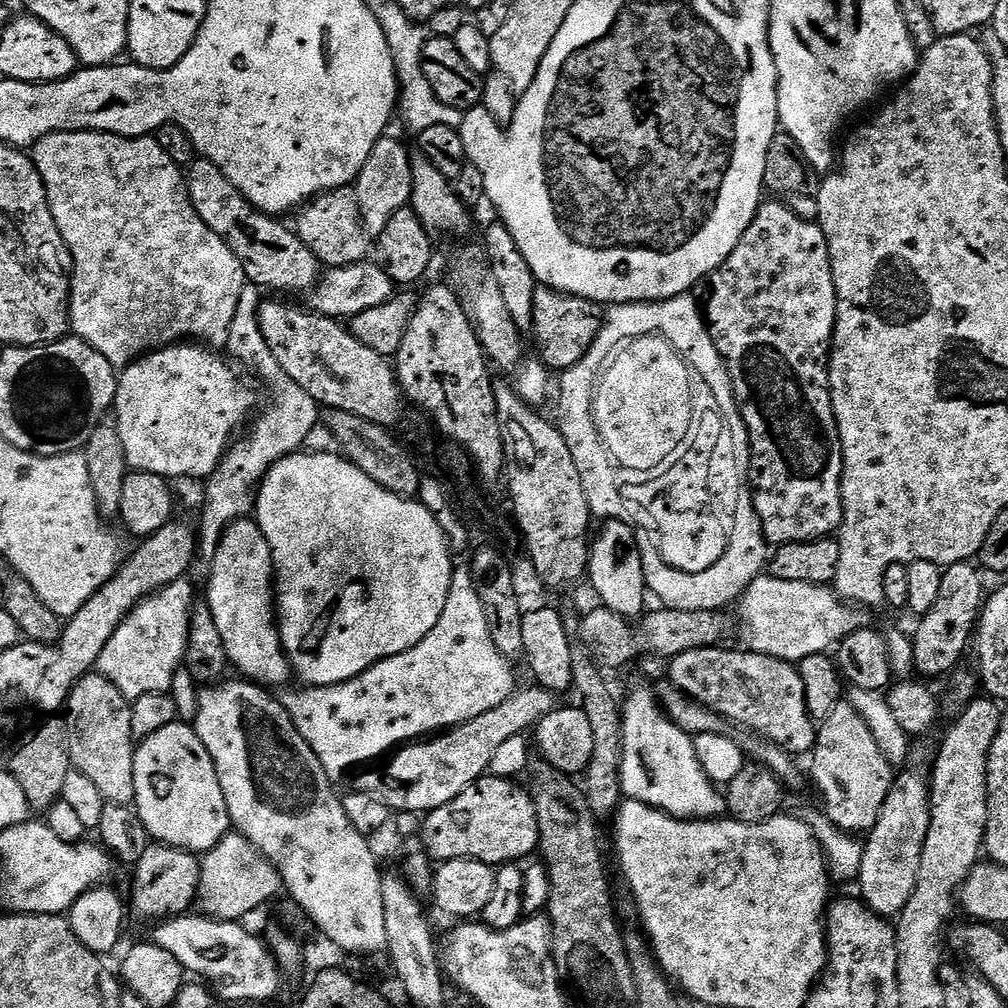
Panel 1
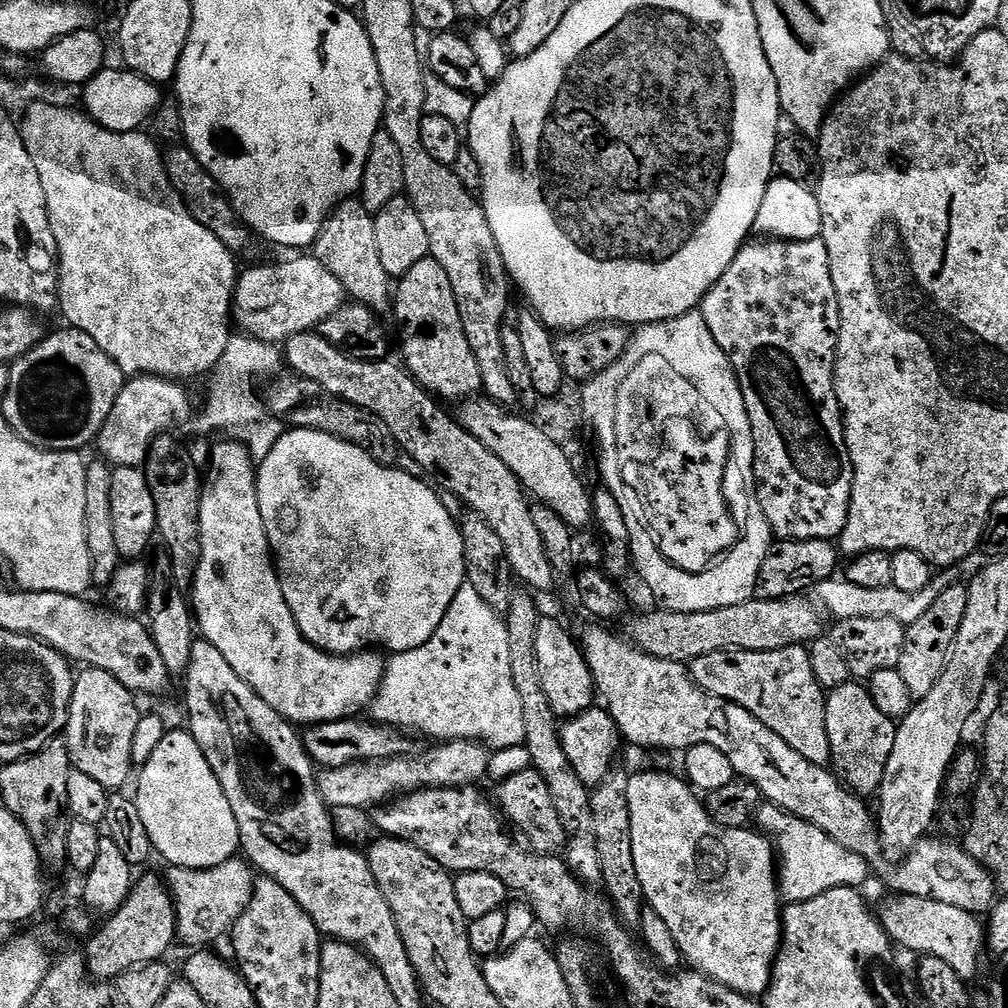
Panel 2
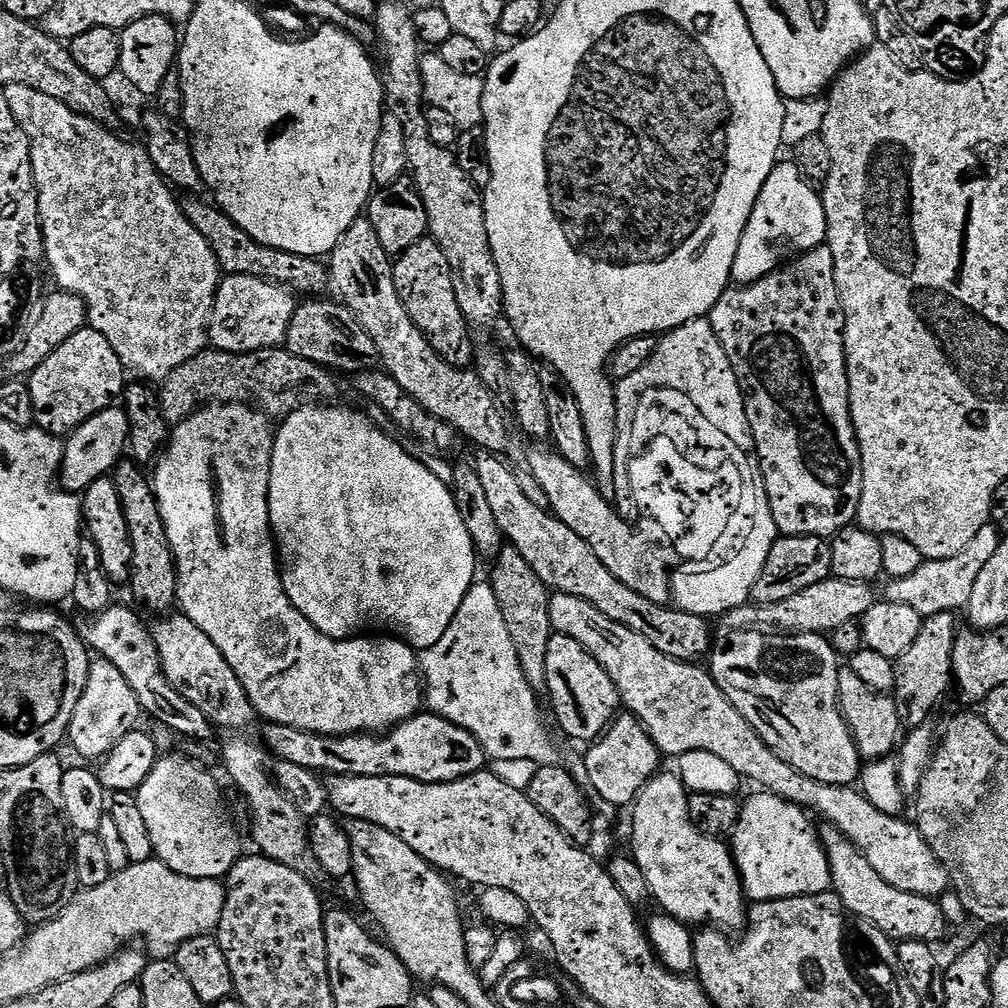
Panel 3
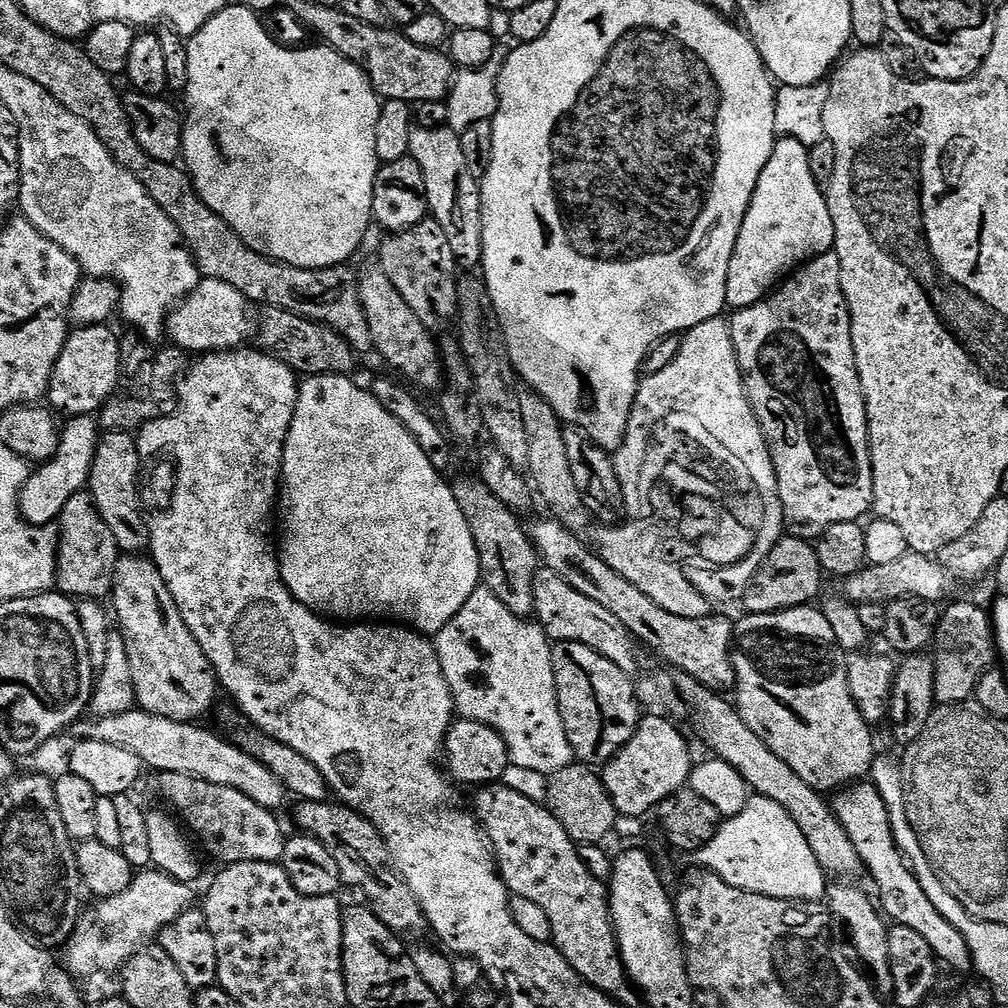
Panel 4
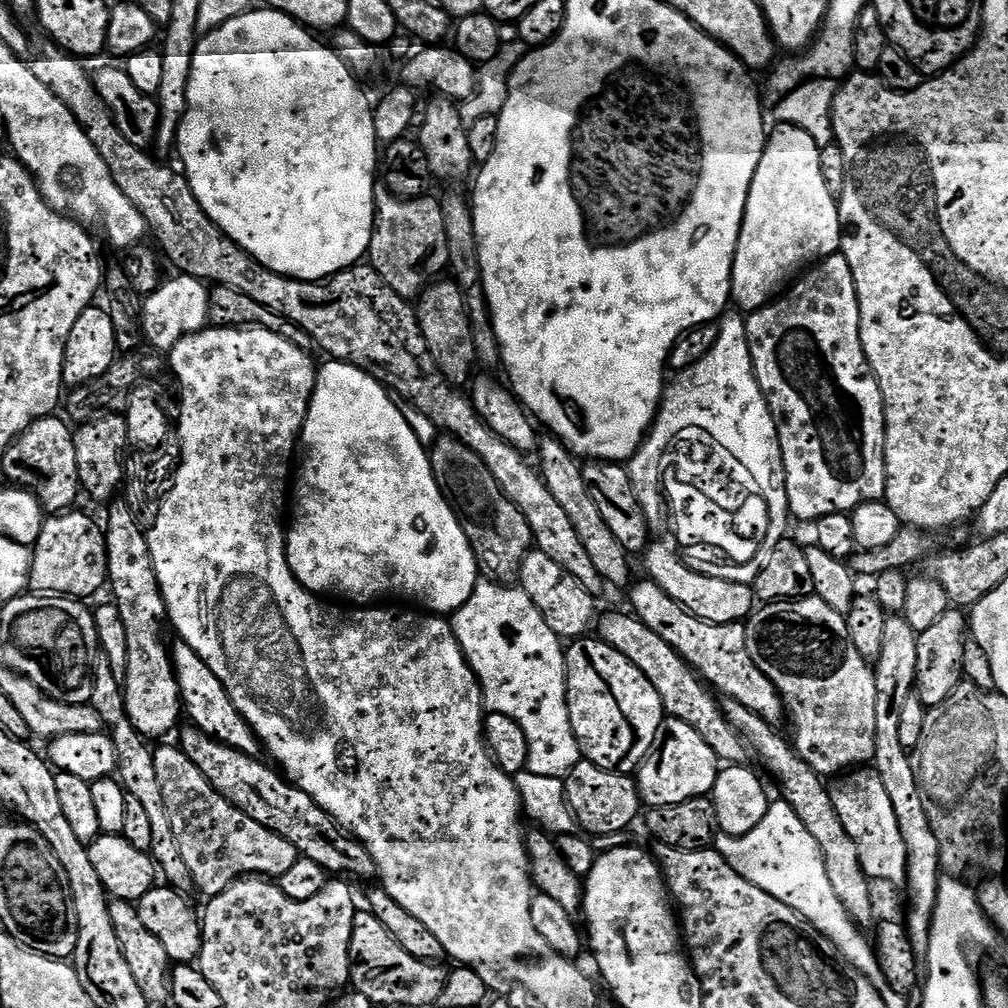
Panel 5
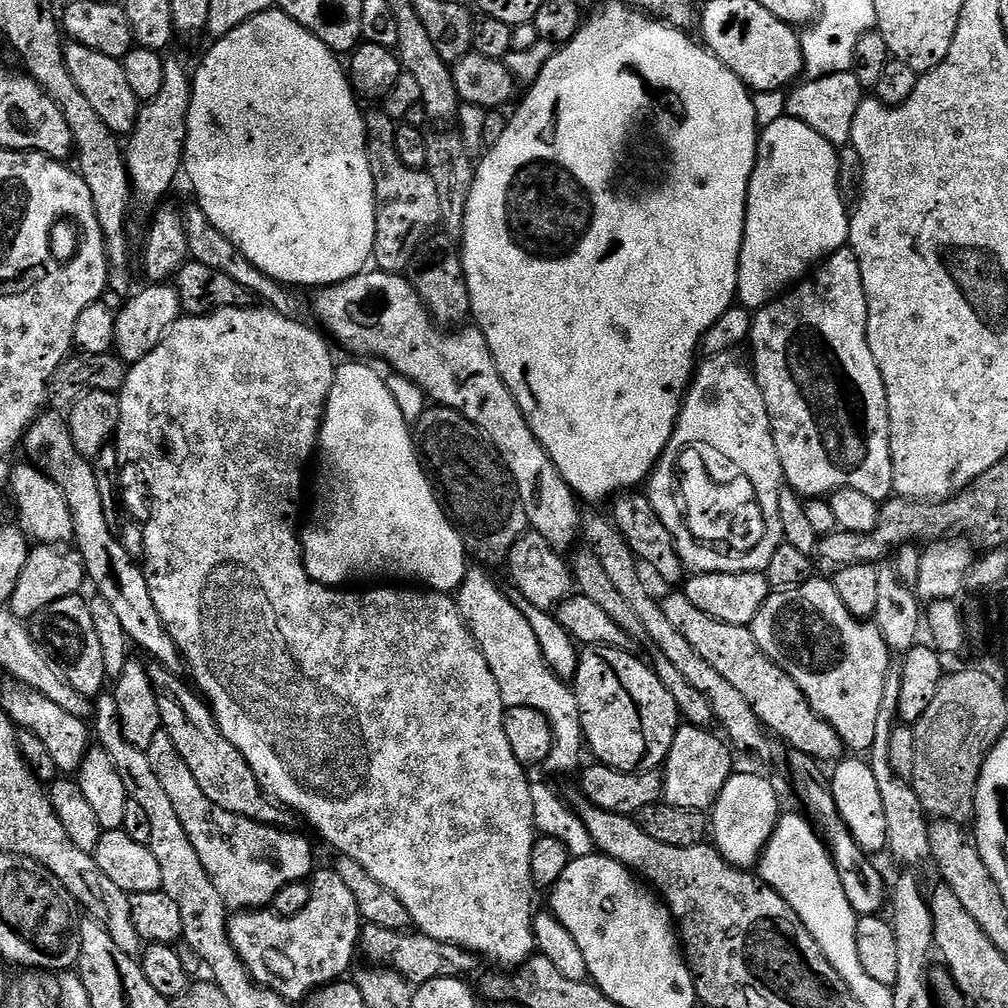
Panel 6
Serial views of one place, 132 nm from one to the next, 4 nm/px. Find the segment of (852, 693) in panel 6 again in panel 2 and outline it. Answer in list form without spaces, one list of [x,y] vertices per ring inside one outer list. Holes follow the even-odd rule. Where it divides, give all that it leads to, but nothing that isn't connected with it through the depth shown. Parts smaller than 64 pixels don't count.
[[[797,646],[769,652],[715,652],[691,661],[690,671],[692,681],[702,691],[734,702],[742,706],[742,710],[750,710],[750,714],[754,714],[758,722],[774,730],[774,734],[778,734],[778,738],[782,738],[786,746],[794,746],[794,750],[798,750],[798,754],[802,754],[806,762],[831,765],[832,747],[830,738],[826,738],[826,692],[815,677],[814,667],[811,666],[811,654],[807,647]]]

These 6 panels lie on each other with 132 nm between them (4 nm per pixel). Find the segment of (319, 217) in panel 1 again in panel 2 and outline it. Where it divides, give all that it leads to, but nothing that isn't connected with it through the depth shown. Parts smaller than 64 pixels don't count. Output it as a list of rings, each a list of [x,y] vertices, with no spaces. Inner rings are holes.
[[[359,198],[343,200],[322,226],[314,245],[314,255],[326,270],[330,270],[330,274],[334,274],[334,278],[338,278],[338,282],[342,282],[345,293],[355,303],[365,304],[373,312],[384,314],[387,308],[389,311],[394,288],[382,267],[378,242],[374,242],[375,221],[375,215],[366,210]]]

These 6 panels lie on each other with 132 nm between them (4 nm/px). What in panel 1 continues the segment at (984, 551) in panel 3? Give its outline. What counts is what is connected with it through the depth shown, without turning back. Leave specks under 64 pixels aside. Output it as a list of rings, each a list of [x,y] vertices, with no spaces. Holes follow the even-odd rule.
[[[761,574],[741,594],[740,640],[749,652],[766,654],[789,664],[835,649],[857,628],[865,627],[865,613],[843,601],[831,587],[806,582],[782,582],[771,574]]]

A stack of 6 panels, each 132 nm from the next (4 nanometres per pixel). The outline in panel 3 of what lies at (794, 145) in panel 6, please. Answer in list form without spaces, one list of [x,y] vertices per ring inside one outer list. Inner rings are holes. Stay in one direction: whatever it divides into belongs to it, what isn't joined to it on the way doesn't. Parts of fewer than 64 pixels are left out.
[[[795,162],[777,163],[754,202],[742,242],[738,242],[732,280],[740,286],[758,282],[785,262],[821,247],[827,238],[826,210],[821,193],[804,181]]]

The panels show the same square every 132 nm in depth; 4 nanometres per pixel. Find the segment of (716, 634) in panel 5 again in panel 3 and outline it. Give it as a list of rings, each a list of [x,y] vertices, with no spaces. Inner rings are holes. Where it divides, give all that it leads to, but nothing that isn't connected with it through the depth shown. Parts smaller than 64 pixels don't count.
[[[480,454],[480,457],[475,457],[474,460],[476,473],[478,478],[482,478],[486,498],[494,510],[494,518],[498,518],[498,526],[504,531],[505,541],[511,547],[516,548],[518,554],[522,554],[522,558],[526,558],[526,562],[530,562],[530,570],[534,570],[534,574],[538,574],[538,578],[542,578],[542,582],[550,590],[574,594],[574,598],[582,598],[586,602],[590,602],[595,608],[602,610],[602,614],[606,614],[606,618],[634,630],[634,634],[642,634],[642,638],[646,638],[646,642],[650,642],[650,646],[654,646],[654,650],[662,650],[662,654],[666,654],[670,658],[692,662],[700,658],[696,656],[707,657],[709,655],[709,621],[705,617],[673,610],[668,604],[650,602],[650,598],[642,598],[642,594],[638,594],[635,590],[630,590],[630,586],[618,582],[618,578],[614,578],[614,574],[610,574],[610,570],[606,570],[606,566],[602,566],[602,562],[598,562],[598,554],[594,554],[594,550],[590,550],[590,546],[586,546],[586,542],[582,542],[582,538],[578,538],[578,534],[574,534],[574,530],[570,530],[570,526],[566,526],[566,522],[562,522],[551,512],[538,510],[538,506],[534,506],[534,502],[530,502],[530,498],[526,498],[522,486],[518,486],[517,473],[511,472],[500,460],[503,459],[496,454]]]

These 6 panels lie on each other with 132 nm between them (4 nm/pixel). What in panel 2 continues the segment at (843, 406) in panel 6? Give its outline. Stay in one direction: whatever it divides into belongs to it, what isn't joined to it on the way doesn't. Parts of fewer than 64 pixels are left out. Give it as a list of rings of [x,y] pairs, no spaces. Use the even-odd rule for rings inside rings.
[[[822,238],[814,240],[774,240],[765,239],[764,244],[745,243],[740,253],[730,262],[726,274],[714,282],[712,289],[700,301],[698,310],[714,334],[714,342],[722,346],[726,358],[736,372],[735,383],[740,384],[740,396],[744,399],[744,412],[752,423],[750,439],[754,442],[754,474],[756,475],[756,497],[760,503],[759,515],[766,518],[772,527],[776,540],[830,540],[835,541],[846,526],[846,518],[852,501],[852,463],[846,450],[844,437],[844,415],[840,412],[840,403],[834,390],[834,366],[836,365],[836,347],[840,333],[840,307],[838,294],[834,294],[834,278],[830,278],[830,254]]]

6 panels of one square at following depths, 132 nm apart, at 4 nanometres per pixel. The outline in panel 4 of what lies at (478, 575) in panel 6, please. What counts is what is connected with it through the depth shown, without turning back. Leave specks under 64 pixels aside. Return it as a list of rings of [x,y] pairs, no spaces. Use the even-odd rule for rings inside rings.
[[[477,586],[466,606],[462,606],[462,610],[450,618],[448,625],[436,633],[434,643],[446,682],[452,691],[456,712],[463,719],[482,722],[498,730],[508,747],[511,764],[551,774],[574,762],[570,738],[566,738],[566,726],[558,706],[552,665],[553,641],[549,640],[539,623],[510,614],[510,610],[494,598],[491,590]]]

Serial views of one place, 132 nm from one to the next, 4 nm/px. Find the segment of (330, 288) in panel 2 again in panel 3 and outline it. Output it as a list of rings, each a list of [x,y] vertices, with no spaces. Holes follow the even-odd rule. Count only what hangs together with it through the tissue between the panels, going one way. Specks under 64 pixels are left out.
[[[225,275],[208,318],[208,339],[220,352],[253,352],[283,345],[298,300],[291,288],[253,276]]]

